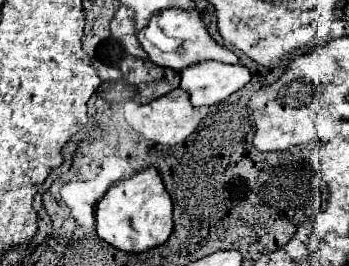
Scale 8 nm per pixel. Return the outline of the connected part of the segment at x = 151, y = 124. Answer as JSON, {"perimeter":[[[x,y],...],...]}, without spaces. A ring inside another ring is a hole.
{"perimeter":[[[181,87],[173,89],[171,93],[147,103],[147,105],[137,103],[137,101],[127,101],[127,103],[123,103],[123,109],[125,109],[127,123],[137,133],[141,133],[145,139],[161,143],[161,145],[177,145],[179,141],[185,141],[199,127],[201,119],[209,113],[209,107],[199,107],[199,109],[193,107],[189,103],[189,93],[183,91]]]}

